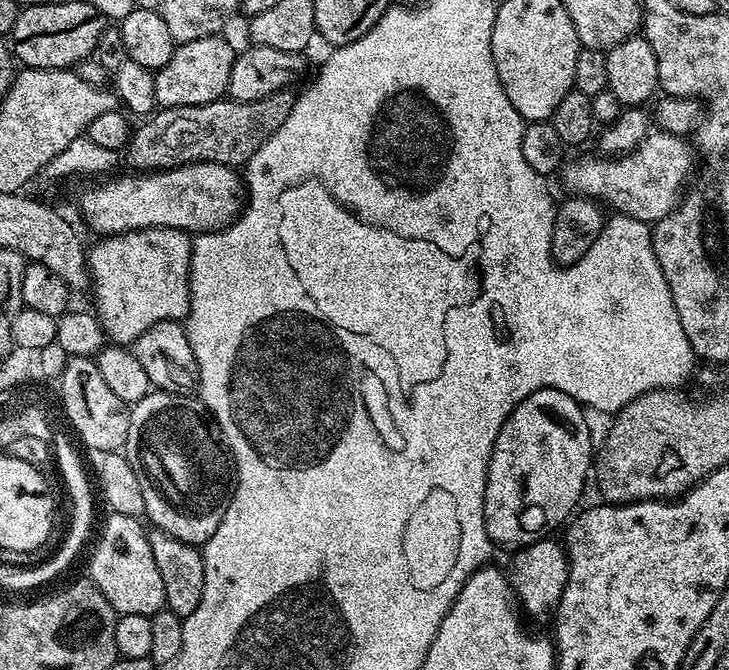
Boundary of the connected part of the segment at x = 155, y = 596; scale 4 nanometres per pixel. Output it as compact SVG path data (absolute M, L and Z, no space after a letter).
M112 512L100 532L100 541L92 552L92 561L88 564L91 583L110 602L117 614L142 614L151 616L165 607L162 590L162 574L154 563L154 554L150 551L148 532L134 516Z

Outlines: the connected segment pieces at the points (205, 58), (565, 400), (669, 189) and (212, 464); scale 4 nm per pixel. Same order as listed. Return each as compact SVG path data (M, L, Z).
M217 34L179 45L170 62L155 69L153 92L156 94L155 103L160 108L202 106L214 103L227 93L238 52L237 49L232 49L231 42L223 40L224 38L223 35Z
M543 388L526 397L506 418L494 442L484 487L484 525L493 545L505 544L511 550L519 550L555 533L552 531L577 511L576 503L584 492L584 483L587 480L589 483L590 469L594 464L592 432L584 415L585 409L577 400L570 398L570 394Z
M652 130L633 152L615 158L596 156L584 156L573 164L571 161L563 169L564 184L569 188L567 191L573 196L586 196L609 209L612 207L613 213L655 222L669 216L680 203L689 183L688 175L692 172L694 148L685 137Z
M152 390L131 405L126 455L130 466L134 466L134 474L138 474L142 498L146 498L144 516L152 519L151 523L155 527L163 529L174 538L182 538L182 542L187 544L202 546L216 533L218 522L222 522L228 504L232 501L234 464L221 437L210 423L209 413L190 397L192 396L179 392Z

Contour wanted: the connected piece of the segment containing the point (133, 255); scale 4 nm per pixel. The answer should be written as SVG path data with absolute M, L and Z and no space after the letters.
M139 228L133 232L118 232L115 234L105 235L96 245L91 245L90 251L86 256L86 265L88 264L88 272L92 275L92 292L96 295L95 311L100 317L100 323L104 326L104 335L113 345L132 346L135 345L136 339L142 334L146 334L146 330L150 330L150 326L154 326L158 322L166 322L167 320L183 321L188 315L188 311L192 309L190 306L190 262L192 261L192 241L193 237L187 232L183 232L181 228Z

